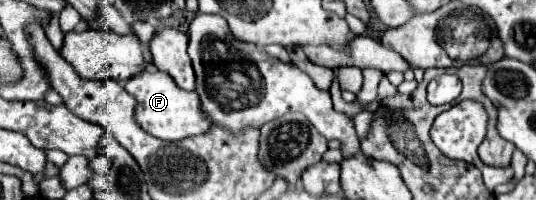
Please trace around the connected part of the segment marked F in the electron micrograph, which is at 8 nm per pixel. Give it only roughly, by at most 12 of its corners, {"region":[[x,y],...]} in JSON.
{"region":[[144,70],[124,84],[136,122],[168,142],[212,128],[200,98],[166,72]]}

